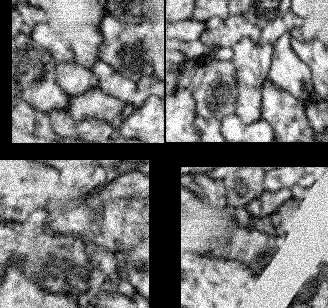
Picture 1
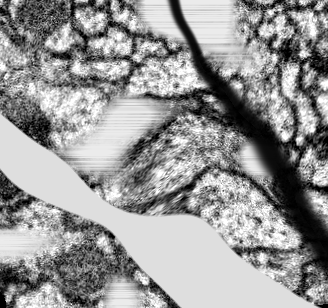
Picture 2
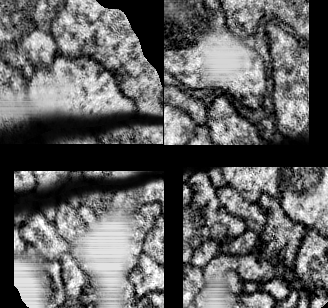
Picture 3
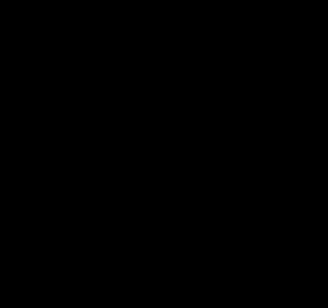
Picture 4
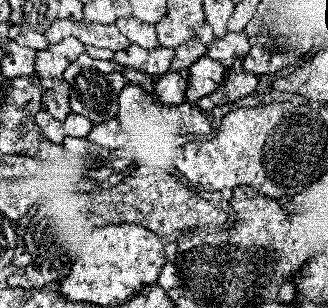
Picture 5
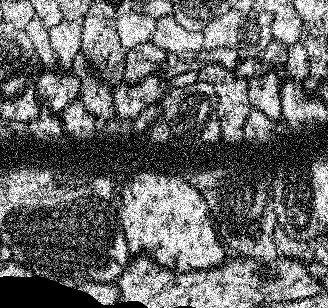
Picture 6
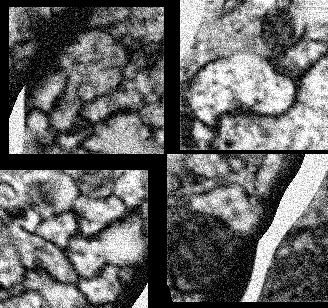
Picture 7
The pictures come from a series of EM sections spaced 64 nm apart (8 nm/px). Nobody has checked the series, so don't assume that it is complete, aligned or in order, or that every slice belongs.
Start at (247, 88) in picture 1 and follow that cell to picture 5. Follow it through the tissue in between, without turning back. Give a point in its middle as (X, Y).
(50, 63)

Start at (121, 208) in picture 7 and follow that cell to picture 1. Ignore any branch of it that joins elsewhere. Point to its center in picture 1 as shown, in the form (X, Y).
(205, 8)

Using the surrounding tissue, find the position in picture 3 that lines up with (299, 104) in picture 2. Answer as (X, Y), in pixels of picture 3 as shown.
(228, 246)

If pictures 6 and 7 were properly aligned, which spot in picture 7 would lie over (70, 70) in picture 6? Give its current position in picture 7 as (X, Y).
(23, 289)

